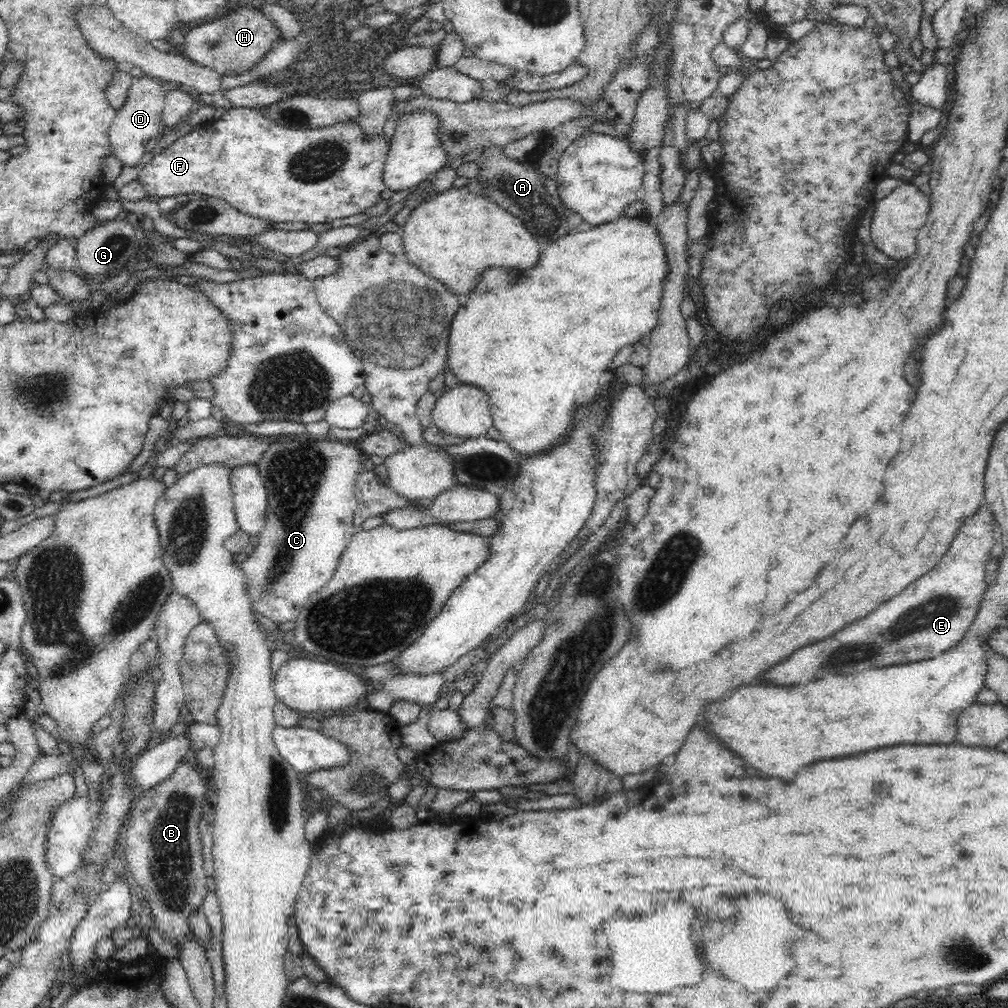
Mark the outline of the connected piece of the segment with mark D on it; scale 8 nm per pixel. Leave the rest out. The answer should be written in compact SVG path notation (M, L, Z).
M142 75L134 79L134 84L128 92L127 101L116 113L114 122L109 130L109 140L113 154L121 162L121 165L138 166L146 152L146 144L153 138L159 138L162 129L161 116L165 107L165 94L160 81Z

